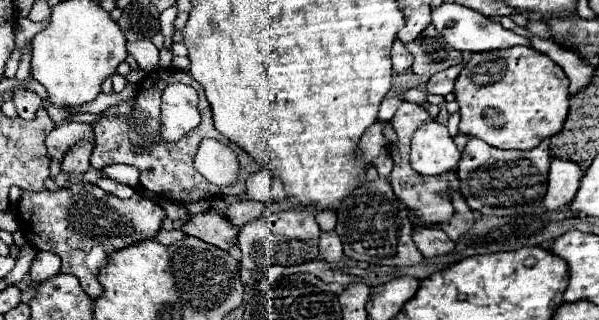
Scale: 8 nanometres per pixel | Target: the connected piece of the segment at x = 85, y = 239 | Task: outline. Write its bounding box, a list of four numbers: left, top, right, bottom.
[18,182,164,298]

